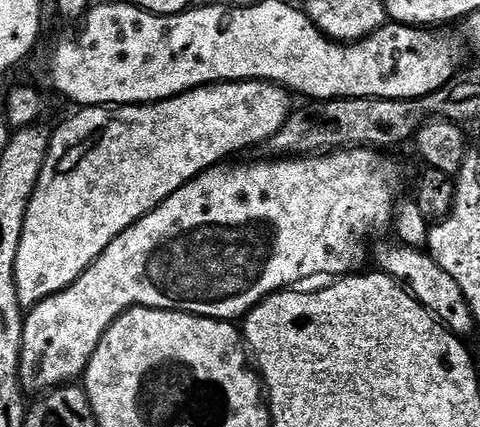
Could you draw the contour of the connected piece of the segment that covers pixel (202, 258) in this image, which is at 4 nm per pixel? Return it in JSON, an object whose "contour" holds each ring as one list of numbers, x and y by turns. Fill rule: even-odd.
{"contour":[[369,146,366,147,349,147,347,149,341,149,333,151,327,155,310,155,307,157,272,157,267,161,269,163,236,163,233,162,231,165,217,165,211,167,208,171,203,171,197,179,191,179,186,185,182,185,182,189,178,189,170,197,166,197,166,201,162,201,156,206,150,213,146,213,142,218,137,221,134,225,130,225,130,229,126,229,118,237,114,237,114,241,110,241,110,245,106,245,106,249,100,256,95,259,89,267,82,272,80,276,73,281,69,287,62,289,58,293,54,293,50,297,46,297,38,305,34,305,27,314,24,315,24,328,22,329,22,341,20,342,20,385,25,392,31,393,43,393,53,387,60,387,67,384,69,381,76,381,83,376,85,369,88,367,88,362,92,360,92,354,98,349,100,339,103,337,105,331,108,330,108,326,115,321,119,315,123,315,125,311,130,307,153,307,154,309,162,309,163,311,185,311,191,315,201,315,207,319,223,319,225,321,236,321,241,317,248,314,252,308,257,307,261,301,268,295,272,295,275,291,282,291,285,289,295,288,303,279,312,279,315,275,332,275,328,277,343,277,350,275,361,270,360,267,364,263,364,238,367,235,380,235,384,230,391,228,394,223,394,216,396,214,396,205,398,202,398,196,401,194,400,191,400,167,392,159,387,159,385,152,380,149,373,149]]}

